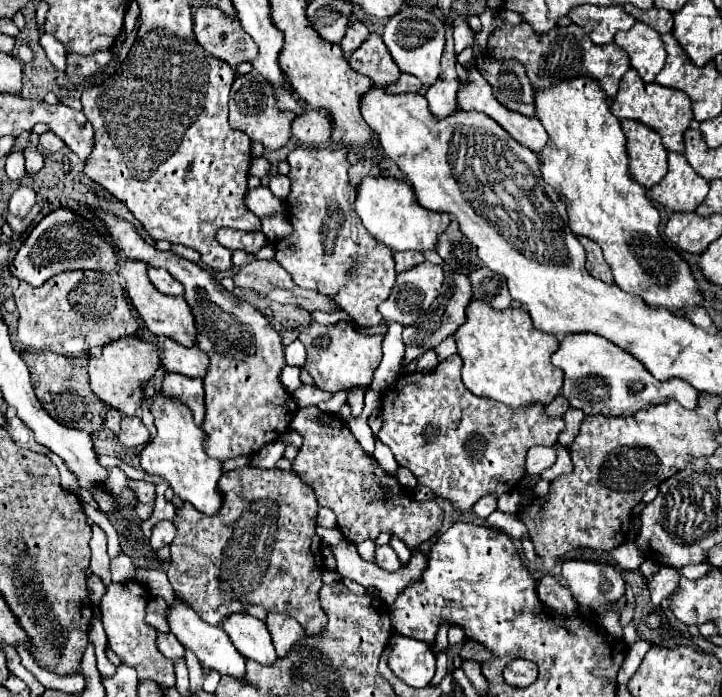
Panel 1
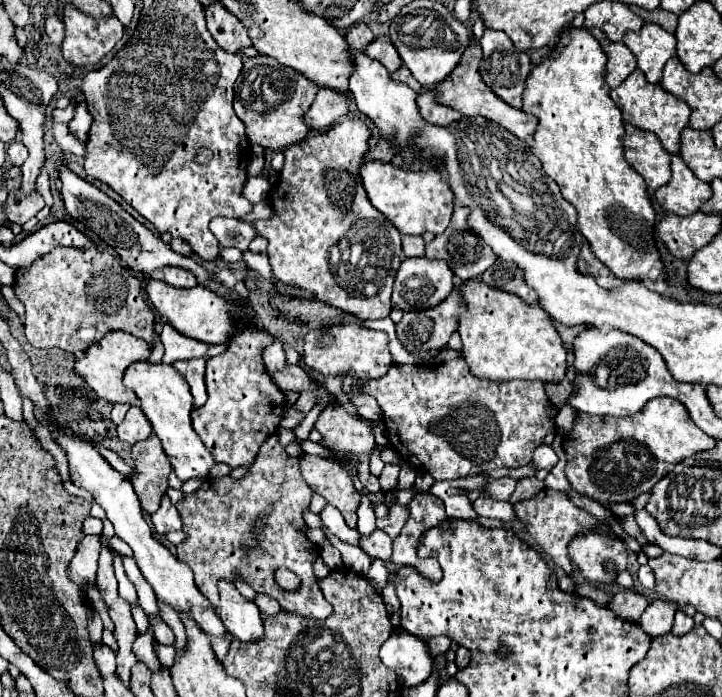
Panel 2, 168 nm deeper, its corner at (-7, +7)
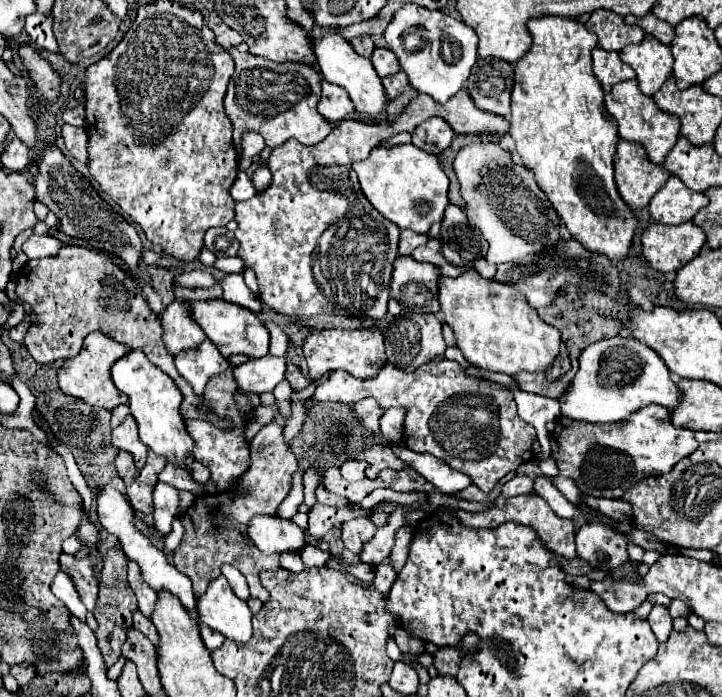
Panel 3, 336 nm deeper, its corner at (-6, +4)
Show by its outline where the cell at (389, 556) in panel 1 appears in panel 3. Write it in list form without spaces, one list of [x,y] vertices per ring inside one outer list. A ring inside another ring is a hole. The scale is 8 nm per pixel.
[[[356,517],[352,521],[346,521],[342,525],[342,543],[348,551],[358,553],[362,545],[374,535],[374,525],[368,521],[368,517]]]

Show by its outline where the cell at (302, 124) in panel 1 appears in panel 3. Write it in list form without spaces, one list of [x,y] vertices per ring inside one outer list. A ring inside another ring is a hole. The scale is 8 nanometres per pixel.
[[[322,81],[322,97],[318,103],[318,113],[328,121],[336,123],[342,121],[346,115],[350,115],[352,111],[354,111],[354,103],[350,101],[346,89]]]

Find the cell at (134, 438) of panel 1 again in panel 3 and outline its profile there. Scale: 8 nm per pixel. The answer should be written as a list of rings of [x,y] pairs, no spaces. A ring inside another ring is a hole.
[[[128,415],[116,429],[112,429],[112,445],[116,449],[128,451],[134,457],[134,465],[142,467],[146,463],[146,445],[142,445],[138,437],[138,425],[132,415]]]

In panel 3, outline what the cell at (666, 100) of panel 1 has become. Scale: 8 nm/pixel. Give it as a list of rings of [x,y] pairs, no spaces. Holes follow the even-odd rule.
[[[624,81],[614,85],[614,89],[610,89],[604,95],[604,107],[606,111],[612,115],[612,119],[618,125],[618,137],[624,141],[636,141],[646,149],[646,157],[656,163],[662,165],[666,153],[674,147],[674,143],[678,141],[678,119],[670,117],[668,113],[658,111],[658,107],[654,105],[652,97],[646,97],[640,93],[636,81]]]

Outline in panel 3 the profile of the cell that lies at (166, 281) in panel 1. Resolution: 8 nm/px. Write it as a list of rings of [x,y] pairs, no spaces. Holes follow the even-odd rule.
[[[196,269],[196,271],[190,271],[190,273],[182,273],[178,279],[176,279],[178,285],[182,287],[190,287],[190,289],[208,289],[208,287],[214,287],[216,285],[216,279],[204,271],[204,269]]]

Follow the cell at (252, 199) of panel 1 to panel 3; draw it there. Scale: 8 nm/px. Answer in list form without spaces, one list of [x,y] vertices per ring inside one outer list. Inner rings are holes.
[[[238,171],[236,181],[230,187],[230,197],[234,201],[246,201],[246,199],[250,199],[254,195],[254,191],[256,189],[252,187],[252,181],[246,177],[246,173],[244,171]]]

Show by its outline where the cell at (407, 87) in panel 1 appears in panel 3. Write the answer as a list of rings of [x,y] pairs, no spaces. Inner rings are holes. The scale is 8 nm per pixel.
[[[400,71],[400,73],[394,73],[390,77],[384,77],[382,79],[382,85],[384,85],[384,91],[386,91],[388,99],[394,99],[394,97],[398,97],[406,89],[408,77],[406,77],[406,73]]]

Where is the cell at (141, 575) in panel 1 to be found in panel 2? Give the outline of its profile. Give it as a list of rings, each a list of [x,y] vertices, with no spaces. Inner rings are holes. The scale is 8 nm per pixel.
[[[101,535],[101,541],[103,546],[106,546],[106,547],[110,546],[121,555],[126,555],[126,556],[133,555],[133,551],[130,548],[130,546],[126,542],[121,540],[119,537],[117,537],[116,535],[111,539]]]

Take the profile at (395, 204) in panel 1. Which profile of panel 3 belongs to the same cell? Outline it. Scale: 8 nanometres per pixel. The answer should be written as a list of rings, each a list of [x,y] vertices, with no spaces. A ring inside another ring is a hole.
[[[412,143],[394,147],[374,147],[370,157],[354,161],[352,169],[358,175],[360,189],[366,199],[388,221],[400,229],[412,229],[414,233],[428,233],[432,223],[442,221],[442,213],[448,205],[448,177],[442,171],[434,155],[422,153]]]

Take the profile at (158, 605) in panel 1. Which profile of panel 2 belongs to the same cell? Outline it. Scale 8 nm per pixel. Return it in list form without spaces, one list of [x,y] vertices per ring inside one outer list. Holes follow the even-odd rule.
[[[150,626],[145,634],[139,634],[133,644],[132,650],[139,661],[144,662],[152,673],[158,672],[162,665],[153,649],[153,629]]]

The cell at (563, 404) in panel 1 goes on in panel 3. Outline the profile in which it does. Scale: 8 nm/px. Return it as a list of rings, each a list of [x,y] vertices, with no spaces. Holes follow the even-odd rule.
[[[560,343],[560,353],[554,359],[554,363],[550,365],[550,369],[546,371],[546,379],[548,381],[556,381],[560,375],[564,375],[570,369],[570,359],[568,359],[568,349],[564,343]]]

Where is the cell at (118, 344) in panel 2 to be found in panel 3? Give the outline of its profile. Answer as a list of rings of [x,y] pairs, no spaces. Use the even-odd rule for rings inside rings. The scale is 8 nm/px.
[[[90,333],[84,339],[84,345],[80,349],[80,353],[74,359],[66,359],[60,369],[58,369],[58,387],[64,395],[76,397],[86,401],[88,405],[102,405],[104,409],[114,409],[120,403],[126,403],[126,395],[120,393],[112,379],[110,379],[110,367],[114,365],[114,361],[118,361],[118,357],[126,355],[128,349],[124,345],[118,345],[116,341],[112,341],[110,337],[106,337],[104,333]]]

